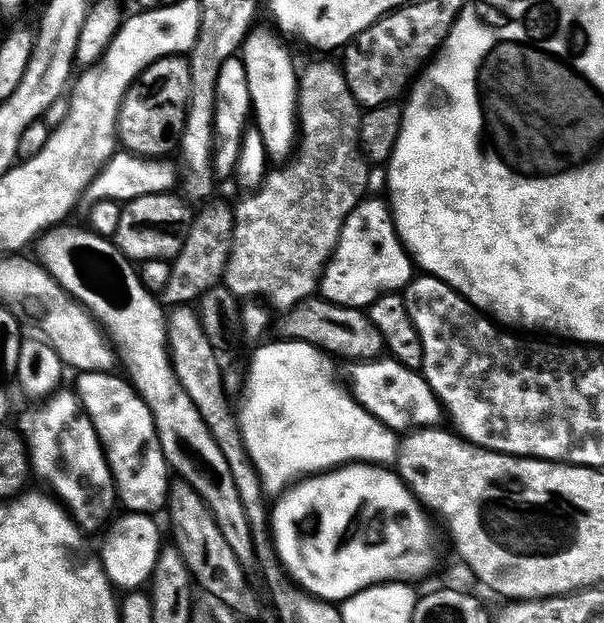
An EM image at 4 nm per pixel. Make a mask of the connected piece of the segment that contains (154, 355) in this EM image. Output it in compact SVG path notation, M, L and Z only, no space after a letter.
M54 227L40 238L36 246L36 256L45 270L71 294L79 304L85 306L90 314L99 322L102 330L107 334L116 356L125 364L124 376L128 378L134 389L153 412L155 427L159 435L159 443L163 447L163 455L170 470L180 480L185 481L207 503L207 507L215 515L219 523L219 531L223 531L223 539L235 551L235 559L243 567L246 575L258 572L259 562L257 548L253 538L253 526L251 516L245 510L245 501L241 498L241 485L231 475L231 467L227 467L227 459L223 459L223 451L219 451L219 443L211 435L207 423L203 423L203 415L199 415L199 407L191 403L191 395L187 395L185 388L179 383L177 372L173 369L173 359L169 352L169 330L167 328L167 313L162 302L154 294L145 288L141 282L138 266L130 261L116 244L108 237L101 237L88 228L65 229L66 227Z

